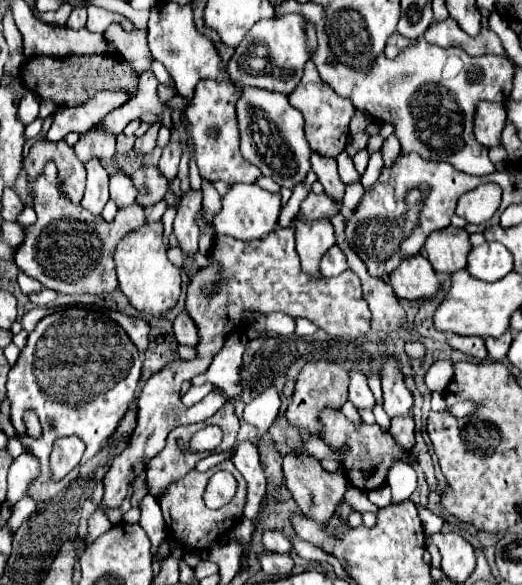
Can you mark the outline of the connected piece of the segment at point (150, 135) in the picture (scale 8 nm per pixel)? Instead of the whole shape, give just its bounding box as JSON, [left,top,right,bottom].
[134,121,160,153]

